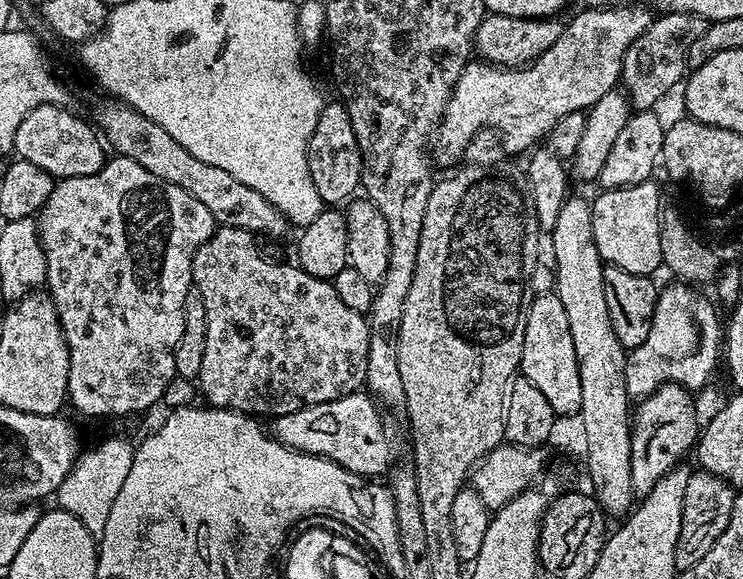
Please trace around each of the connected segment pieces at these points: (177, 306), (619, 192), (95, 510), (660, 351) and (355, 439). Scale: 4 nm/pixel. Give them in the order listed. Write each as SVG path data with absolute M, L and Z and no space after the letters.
M113 155L98 170L98 174L86 174L82 178L66 178L56 180L50 198L40 207L38 213L40 225L40 245L46 254L46 291L52 297L54 306L58 310L58 318L62 332L70 350L70 378L68 379L68 400L84 416L128 416L131 412L144 412L161 403L163 392L170 385L176 375L174 358L178 338L182 338L184 325L184 307L186 294L194 287L192 282L192 259L198 249L216 233L217 220L212 217L210 210L198 202L182 186L174 186L158 174L150 174L146 166L138 166L125 156Z
M651 179L625 188L610 188L591 201L594 246L598 246L598 254L605 265L639 276L652 276L661 271L664 262L660 237L662 201L656 183Z
M112 436L92 449L85 451L76 460L76 465L66 474L62 486L54 493L54 500L65 512L74 514L90 534L100 537L106 530L106 518L110 518L110 510L114 506L114 498L118 498L118 490L122 490L122 482L126 482L126 474L130 474L130 462L134 451L133 441L123 440L120 436Z
M687 282L671 283L659 289L646 342L627 353L626 390L636 402L664 384L680 384L689 390L704 388L716 372L716 363L722 360L722 316L720 320L717 305L708 301L699 287Z
M367 391L351 392L334 402L322 402L294 410L294 414L282 414L271 421L271 435L280 444L295 452L321 456L354 474L365 478L380 478L394 463L384 424L380 421L381 409Z

